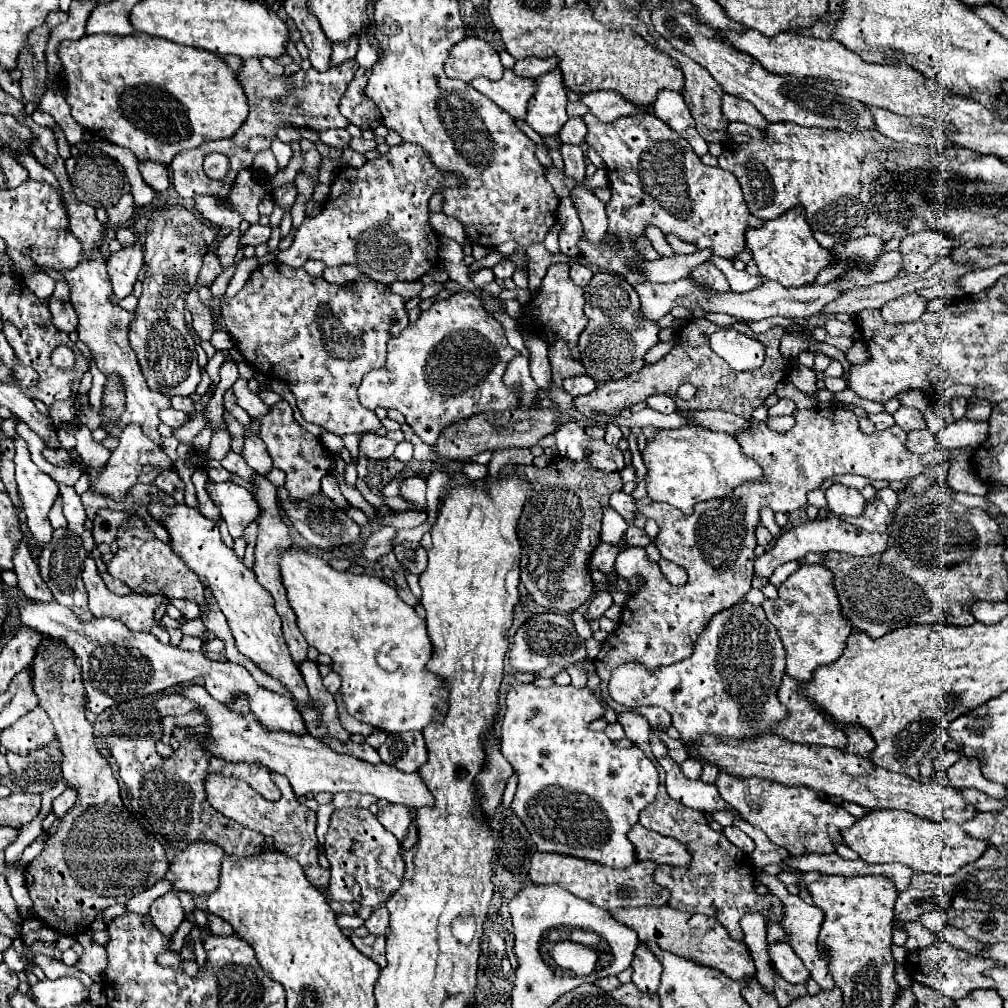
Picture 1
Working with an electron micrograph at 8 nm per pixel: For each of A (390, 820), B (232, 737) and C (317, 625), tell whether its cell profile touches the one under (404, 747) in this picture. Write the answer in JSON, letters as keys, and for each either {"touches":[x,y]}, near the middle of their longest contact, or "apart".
{"A":"apart","B":{"touches":[398,769]},"C":{"touches":[404,730]}}

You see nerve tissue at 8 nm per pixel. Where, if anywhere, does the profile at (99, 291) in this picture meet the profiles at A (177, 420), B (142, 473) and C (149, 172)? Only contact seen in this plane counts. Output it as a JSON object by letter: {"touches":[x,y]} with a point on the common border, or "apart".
{"A":{"touches":[159,411]},"B":{"touches":[142,431]},"C":"apart"}

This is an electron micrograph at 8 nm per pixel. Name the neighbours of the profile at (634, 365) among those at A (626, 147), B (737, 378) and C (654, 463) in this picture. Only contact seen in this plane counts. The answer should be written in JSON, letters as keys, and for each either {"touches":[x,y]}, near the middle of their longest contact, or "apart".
{"A":{"touches":[616,273]},"B":{"touches":[621,378]},"C":"apart"}

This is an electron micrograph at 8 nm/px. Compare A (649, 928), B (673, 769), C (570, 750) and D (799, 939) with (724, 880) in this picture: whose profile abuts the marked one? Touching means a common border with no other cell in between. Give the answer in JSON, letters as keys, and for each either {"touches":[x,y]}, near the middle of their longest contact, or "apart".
{"A":{"touches":[707,915]},"B":{"touches":[670,795]},"C":{"touches":[656,792]},"D":{"touches":[782,905]}}

